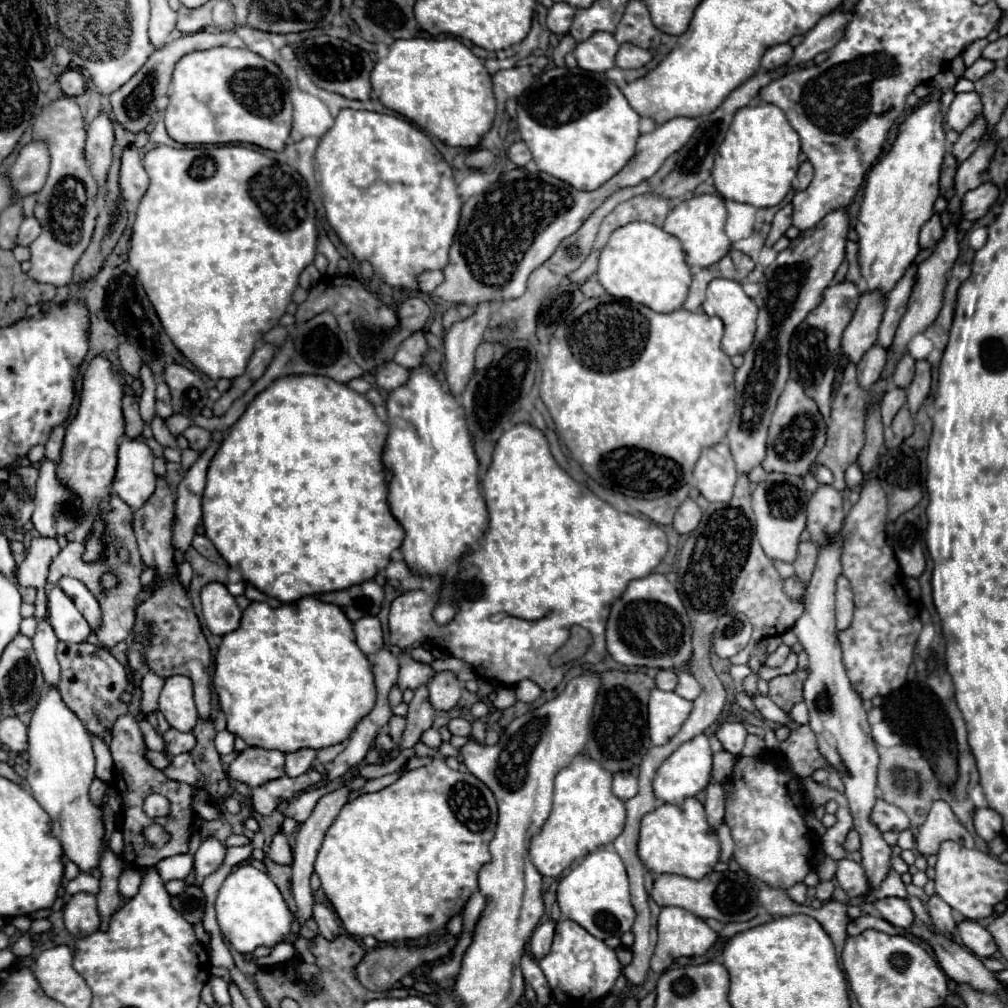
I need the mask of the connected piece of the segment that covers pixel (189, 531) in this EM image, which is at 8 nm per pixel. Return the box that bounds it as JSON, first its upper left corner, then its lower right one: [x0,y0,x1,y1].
[173,440,219,568]

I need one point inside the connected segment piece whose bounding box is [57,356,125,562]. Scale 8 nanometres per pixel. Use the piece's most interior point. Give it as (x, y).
(88, 460)

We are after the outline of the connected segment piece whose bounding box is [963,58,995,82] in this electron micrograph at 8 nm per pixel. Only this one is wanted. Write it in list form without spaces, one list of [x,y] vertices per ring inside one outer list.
[[[979,58],[979,60],[975,60],[975,62],[965,70],[965,74],[963,74],[963,76],[965,76],[967,80],[975,82],[975,80],[979,80],[981,76],[985,76],[987,72],[991,72],[991,68],[995,68],[995,62]]]

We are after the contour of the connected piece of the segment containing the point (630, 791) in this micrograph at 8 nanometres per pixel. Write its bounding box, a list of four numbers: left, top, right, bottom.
[613,772,637,800]

